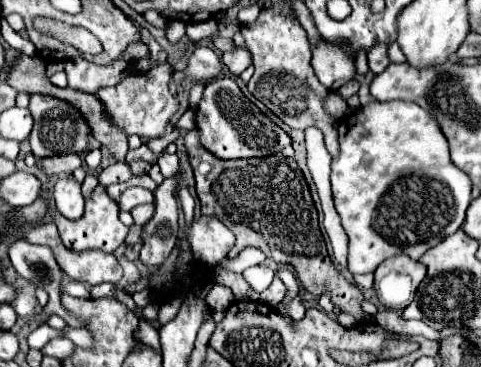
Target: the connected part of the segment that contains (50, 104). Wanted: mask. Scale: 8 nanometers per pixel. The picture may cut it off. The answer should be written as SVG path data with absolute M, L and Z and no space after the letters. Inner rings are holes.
M31 95L29 111L35 119L33 131L29 135L31 149L33 149L35 157L65 155L65 153L75 153L75 151L85 151L87 149L91 129L87 125L87 121L83 119L83 115L79 113L79 109L71 107L71 103L65 103L61 99L47 97L47 95ZM47 111L51 111L51 113L47 113Z

